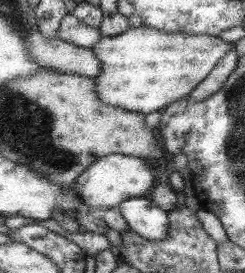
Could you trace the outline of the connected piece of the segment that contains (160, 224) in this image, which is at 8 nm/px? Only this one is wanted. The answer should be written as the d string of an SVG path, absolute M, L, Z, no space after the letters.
M130 198L117 207L129 230L146 240L162 240L168 232L167 212L156 207L148 198Z

